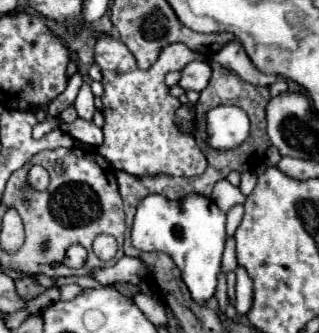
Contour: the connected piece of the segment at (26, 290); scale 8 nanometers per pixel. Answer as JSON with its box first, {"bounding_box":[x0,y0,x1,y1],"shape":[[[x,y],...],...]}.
{"bounding_box":[16,276,46,298],"shape":[[[22,276],[16,280],[16,290],[22,298],[36,298],[36,294],[44,292],[46,288],[42,288],[32,276]]]}

